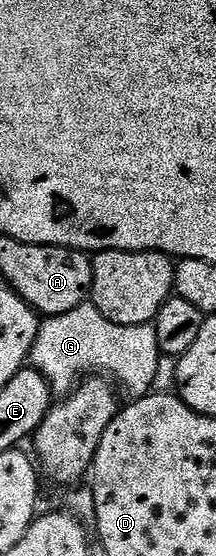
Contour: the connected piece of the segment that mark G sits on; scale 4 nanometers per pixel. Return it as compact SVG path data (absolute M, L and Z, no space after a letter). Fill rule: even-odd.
M90 301L81 303L76 309L64 315L43 318L38 328L36 341L30 350L28 363L33 370L38 371L46 379L51 392L58 397L69 395L83 377L90 376L109 377L119 388L120 386L127 387L132 393L131 396L134 397L151 394L152 388L158 393L173 392L178 382L178 364L173 358L160 358L156 329L151 324L145 323L139 327L119 327L105 319Z

